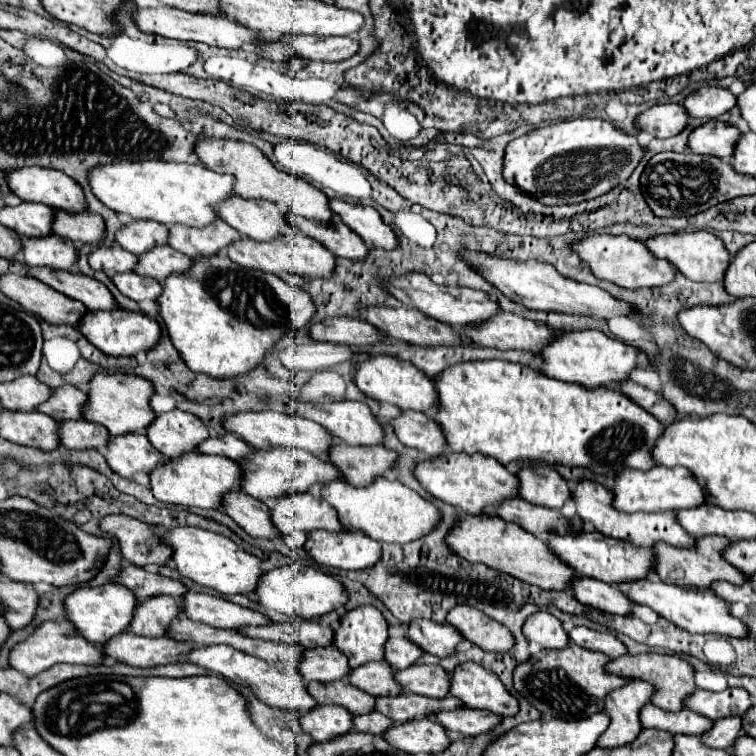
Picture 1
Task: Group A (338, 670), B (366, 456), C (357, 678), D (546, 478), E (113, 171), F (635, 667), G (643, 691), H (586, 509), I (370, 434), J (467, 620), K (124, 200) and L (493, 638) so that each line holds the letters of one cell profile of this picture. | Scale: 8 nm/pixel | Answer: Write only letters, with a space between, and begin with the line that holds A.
A
B
C
D
E K
F
G
H
I
J L

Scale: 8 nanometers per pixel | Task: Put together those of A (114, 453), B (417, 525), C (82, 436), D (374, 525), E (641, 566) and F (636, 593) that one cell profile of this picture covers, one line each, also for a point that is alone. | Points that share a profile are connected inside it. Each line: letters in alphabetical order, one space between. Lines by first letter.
A
B D
C
E
F

